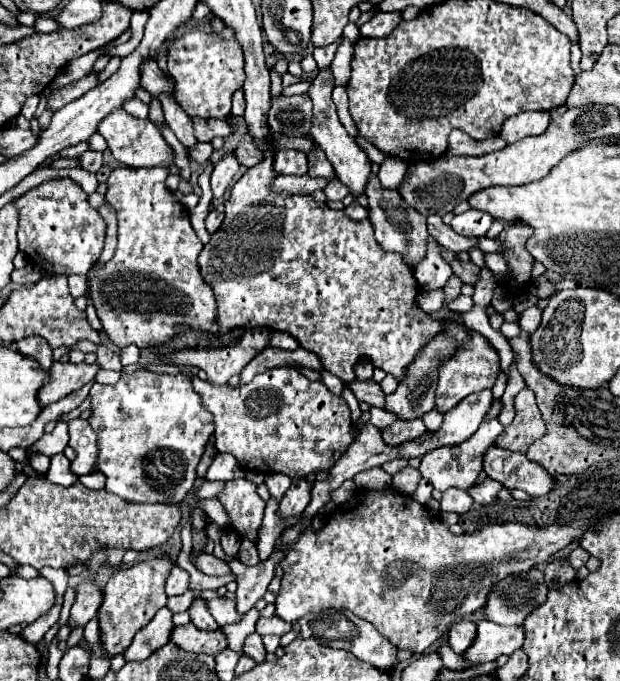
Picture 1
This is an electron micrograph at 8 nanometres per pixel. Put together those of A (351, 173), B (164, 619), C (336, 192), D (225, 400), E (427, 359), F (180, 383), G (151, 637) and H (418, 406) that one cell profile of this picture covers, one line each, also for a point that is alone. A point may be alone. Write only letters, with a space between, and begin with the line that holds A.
A
B G
C
D
E H
F

